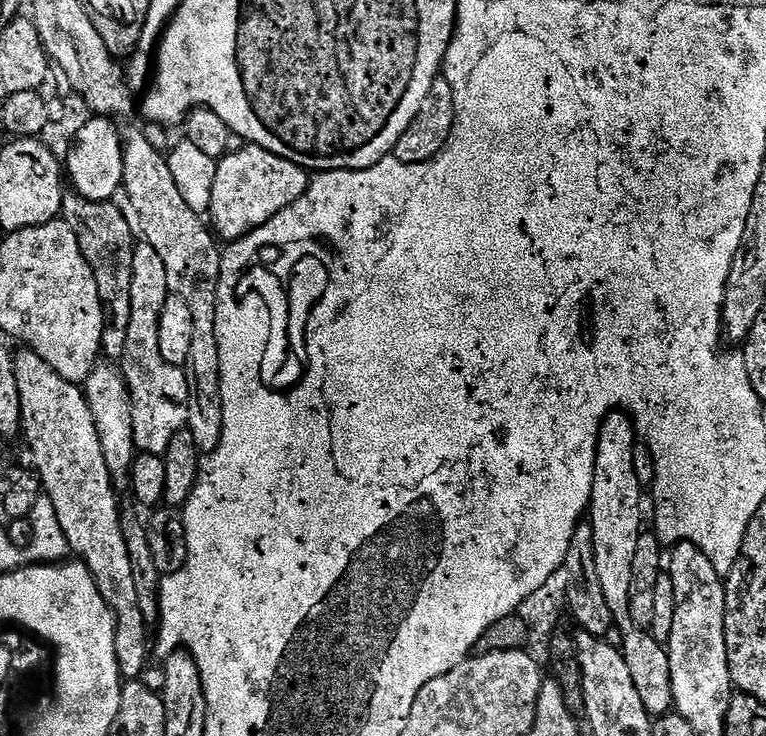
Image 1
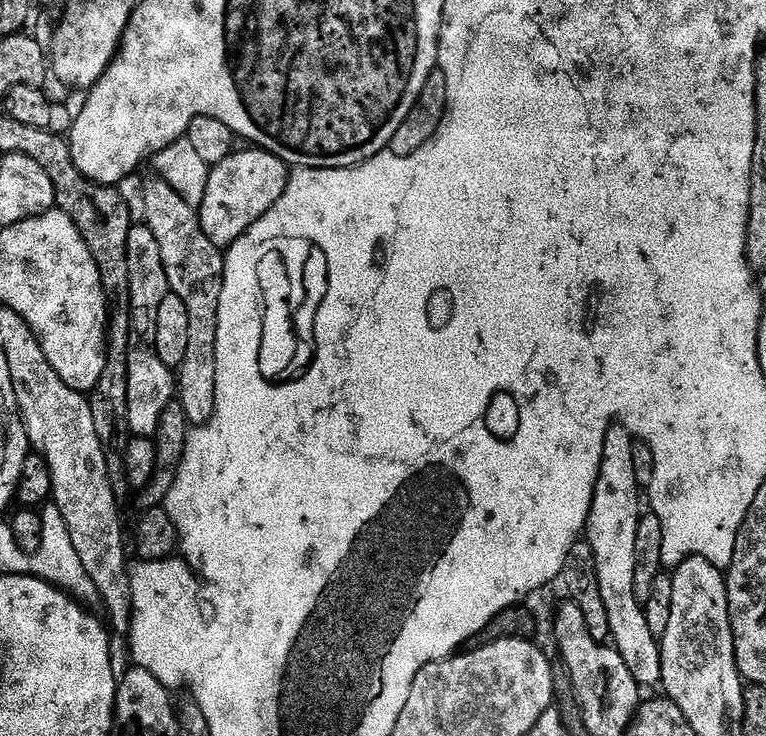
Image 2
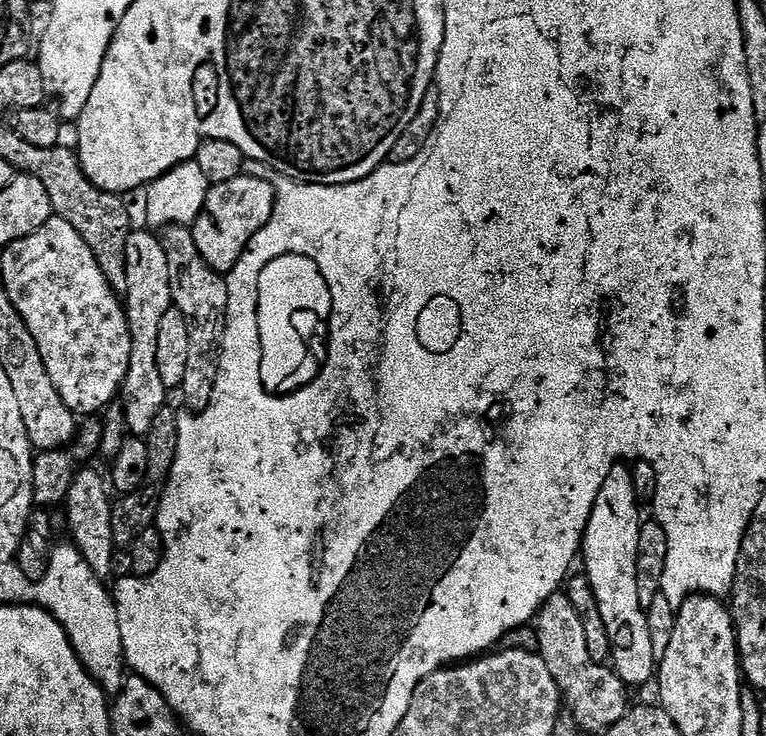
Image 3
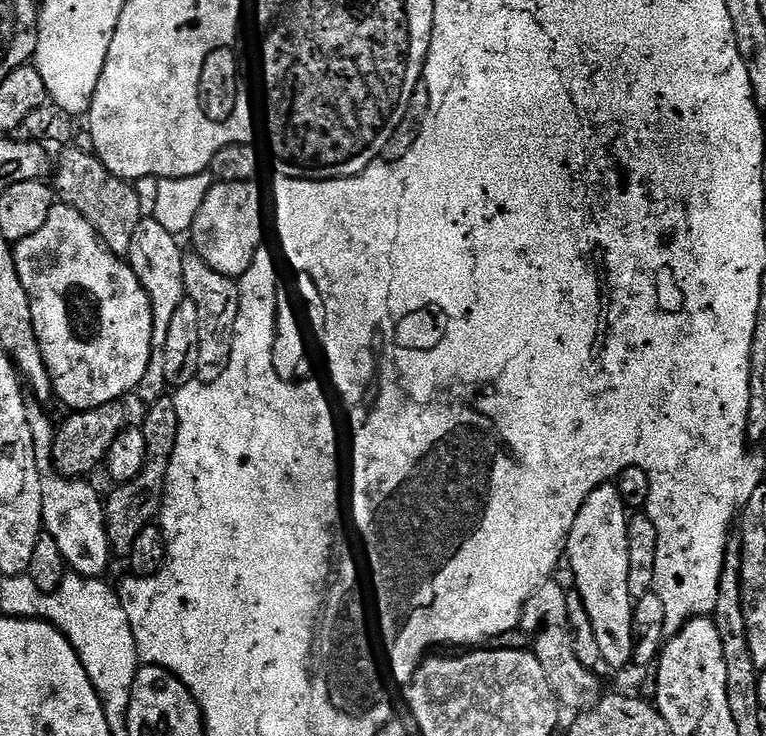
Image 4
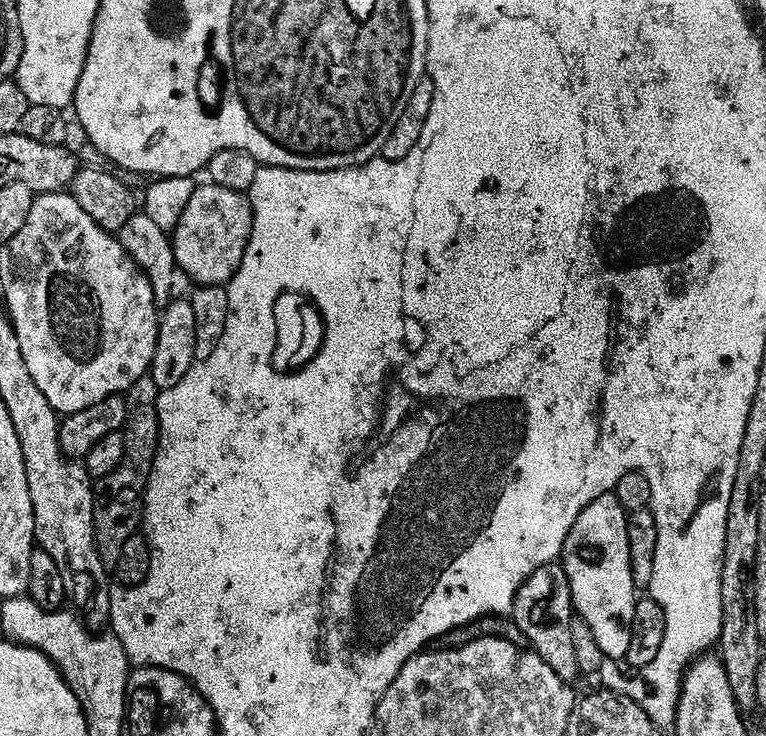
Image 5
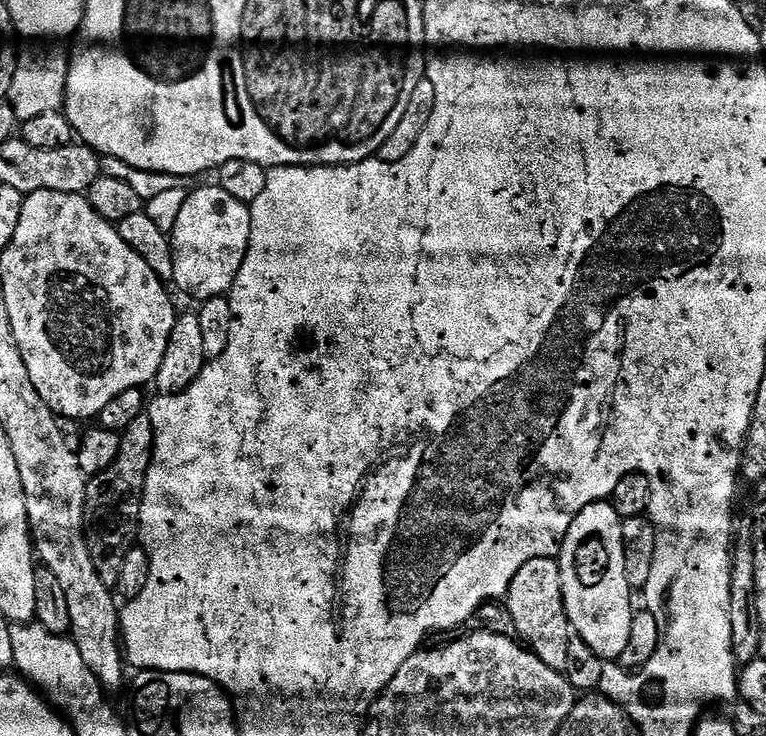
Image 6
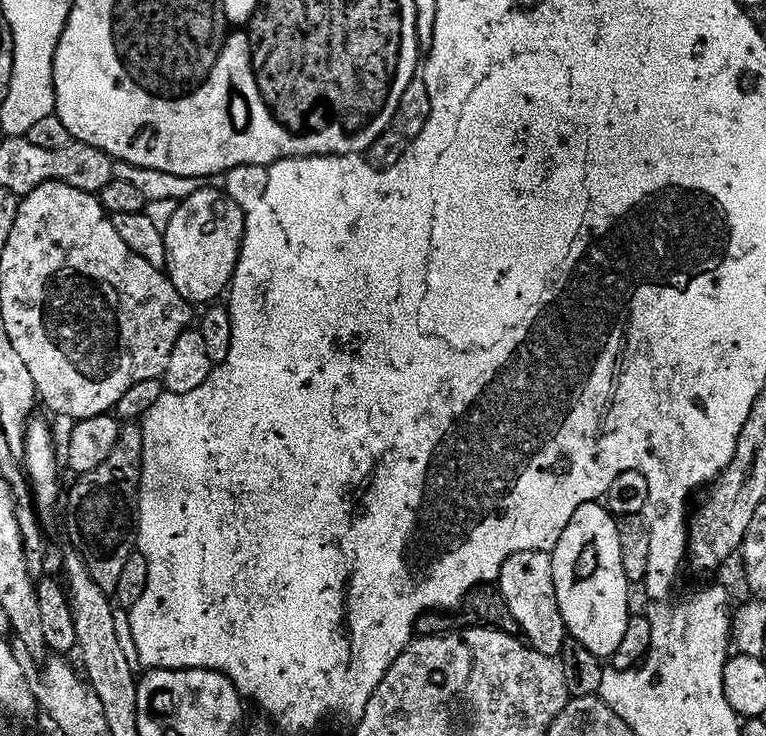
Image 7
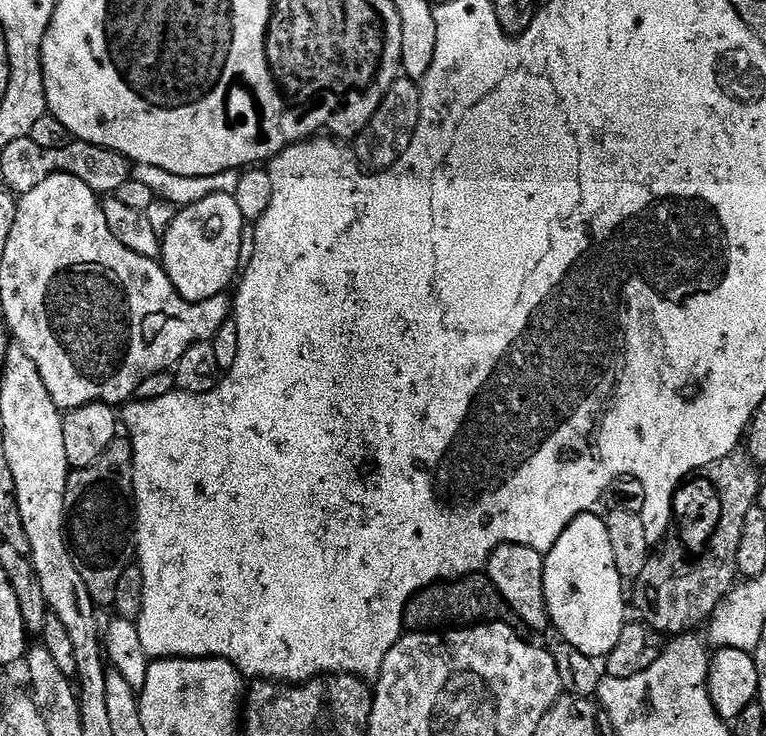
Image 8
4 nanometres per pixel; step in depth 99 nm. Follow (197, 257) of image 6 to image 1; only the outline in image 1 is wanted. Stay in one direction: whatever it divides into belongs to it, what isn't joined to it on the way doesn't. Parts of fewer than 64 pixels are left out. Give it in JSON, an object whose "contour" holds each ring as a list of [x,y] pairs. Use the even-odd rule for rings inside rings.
{"contour":[[[247,146],[244,156],[232,150],[217,164],[220,165],[216,173],[210,176],[206,207],[212,211],[211,227],[215,235],[225,236],[228,242],[243,237],[249,230],[276,215],[281,208],[287,208],[310,183],[309,173],[304,173],[294,161],[288,160],[287,155],[281,154],[276,164],[270,164],[270,158],[262,158],[258,151],[251,152]]]}

